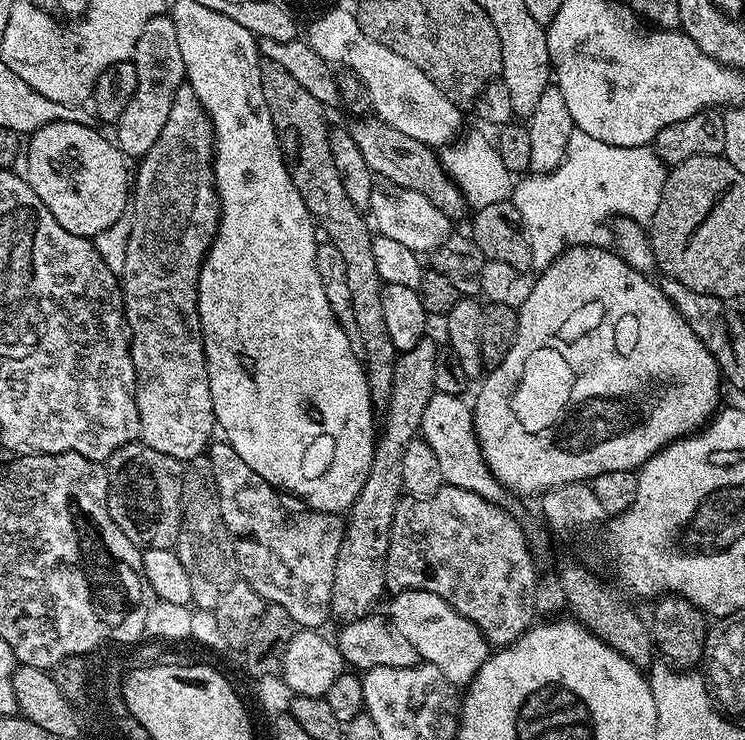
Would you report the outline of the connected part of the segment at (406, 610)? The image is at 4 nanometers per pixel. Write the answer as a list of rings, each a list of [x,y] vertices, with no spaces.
[[[400,590],[395,593],[392,605],[387,615],[406,634],[406,639],[418,650],[421,661],[432,664],[450,683],[457,686],[467,686],[478,674],[478,670],[488,661],[490,645],[486,637],[450,602],[446,602],[438,594],[430,594],[422,590]]]

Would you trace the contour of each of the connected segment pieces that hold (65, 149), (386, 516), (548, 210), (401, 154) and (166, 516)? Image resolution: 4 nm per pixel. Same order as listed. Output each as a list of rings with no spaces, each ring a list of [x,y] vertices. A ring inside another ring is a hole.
[[[52,121],[48,125],[44,125],[31,133],[26,140],[26,160],[28,156],[28,172],[26,171],[26,179],[29,186],[34,190],[34,194],[38,194],[38,198],[42,198],[42,202],[46,206],[46,210],[50,210],[50,214],[54,214],[54,218],[58,222],[58,226],[62,226],[66,230],[70,230],[70,234],[82,236],[85,238],[96,238],[99,232],[104,232],[107,228],[112,228],[120,220],[120,215],[127,213],[130,208],[130,168],[126,163],[126,157],[111,139],[108,140],[102,133],[96,132],[97,129],[90,125],[79,125],[78,122],[68,121]]]
[[[425,338],[414,346],[414,350],[406,350],[396,357],[394,366],[394,390],[390,392],[390,402],[382,416],[382,435],[376,445],[376,457],[372,460],[372,469],[366,478],[366,482],[360,491],[360,497],[350,509],[352,524],[347,525],[344,537],[344,546],[340,549],[340,555],[336,557],[336,573],[334,574],[334,586],[332,587],[332,611],[333,617],[341,616],[341,621],[349,622],[359,620],[369,614],[375,613],[376,603],[386,593],[386,569],[388,566],[388,531],[392,528],[392,515],[396,504],[402,498],[404,483],[402,482],[402,458],[406,455],[406,446],[420,436],[420,423],[422,414],[426,414],[426,405],[434,395],[434,362],[438,344],[431,338]]]
[[[573,130],[570,142],[566,142],[562,162],[553,172],[525,175],[521,179],[525,180],[521,184],[519,181],[512,190],[510,199],[522,218],[524,233],[530,242],[532,268],[549,268],[567,248],[579,244],[608,248],[613,243],[612,230],[608,225],[613,218],[635,220],[643,226],[647,225],[658,210],[665,175],[666,165],[658,159],[651,147],[610,146],[606,142],[598,142],[598,138],[590,138],[590,134]]]
[[[360,118],[351,125],[350,131],[354,142],[362,152],[369,170],[377,177],[385,176],[392,186],[409,188],[434,202],[442,214],[459,218],[466,212],[466,201],[460,188],[452,181],[452,177],[444,170],[439,155],[429,145],[410,138],[410,134],[402,134],[402,130],[394,130],[379,118]]]
[[[133,442],[114,450],[114,454],[109,456],[106,461],[106,471],[109,480],[108,502],[110,515],[114,522],[118,524],[119,529],[130,538],[131,542],[137,545],[141,550],[151,550],[153,548],[172,548],[175,545],[179,534],[180,519],[183,518],[182,508],[182,480],[185,472],[185,465],[179,460],[175,460],[170,454],[162,454],[162,450],[154,450],[149,444],[143,442]]]

